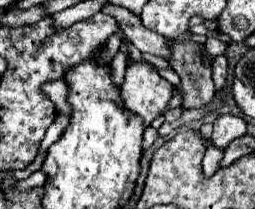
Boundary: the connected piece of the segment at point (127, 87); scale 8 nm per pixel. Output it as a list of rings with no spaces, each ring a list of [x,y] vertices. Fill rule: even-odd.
[[[130,62],[120,90],[124,106],[132,114],[144,118],[144,126],[150,126],[150,122],[164,112],[168,100],[172,98],[172,84],[162,80],[148,62]]]

